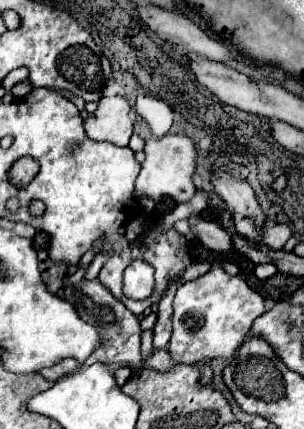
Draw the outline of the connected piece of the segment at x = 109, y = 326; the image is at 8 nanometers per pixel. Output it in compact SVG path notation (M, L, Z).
M96 278L92 282L80 280L78 286L64 288L64 298L78 310L78 316L84 322L90 322L92 326L98 326L98 334L102 334L102 346L98 350L92 350L90 358L84 362L90 366L90 362L106 362L106 366L126 366L130 370L140 370L142 366L142 354L140 354L140 322L138 318L120 302L116 300Z

